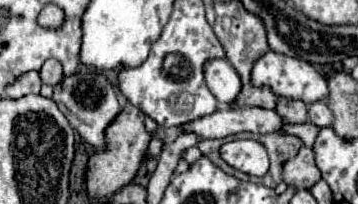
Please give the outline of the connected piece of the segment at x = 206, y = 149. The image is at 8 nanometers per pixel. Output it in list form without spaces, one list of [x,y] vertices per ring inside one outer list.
[[[221,138],[221,140],[201,140],[199,144],[197,144],[197,148],[201,150],[201,154],[203,156],[207,156],[215,166],[219,166],[223,172],[227,172],[227,174],[231,174],[231,176],[235,176],[235,178],[241,178],[241,172],[239,170],[233,170],[221,156],[219,156],[219,146],[221,144],[225,144],[225,140]]]

